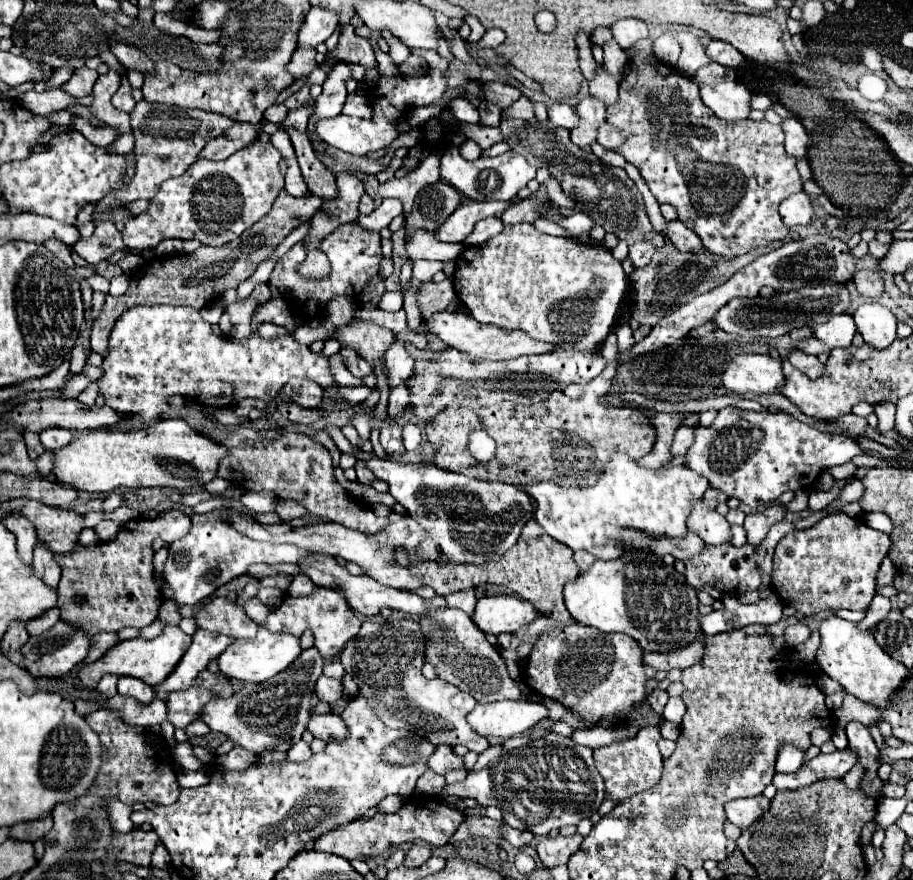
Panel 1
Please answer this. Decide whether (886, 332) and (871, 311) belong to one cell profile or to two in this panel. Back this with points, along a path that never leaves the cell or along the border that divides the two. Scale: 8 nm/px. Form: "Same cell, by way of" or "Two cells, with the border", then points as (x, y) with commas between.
Same cell, by way of (878, 322)

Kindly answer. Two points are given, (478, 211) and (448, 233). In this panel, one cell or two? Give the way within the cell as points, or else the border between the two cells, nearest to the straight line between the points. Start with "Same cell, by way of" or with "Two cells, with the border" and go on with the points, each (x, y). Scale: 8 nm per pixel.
Same cell, by way of (467, 228)

